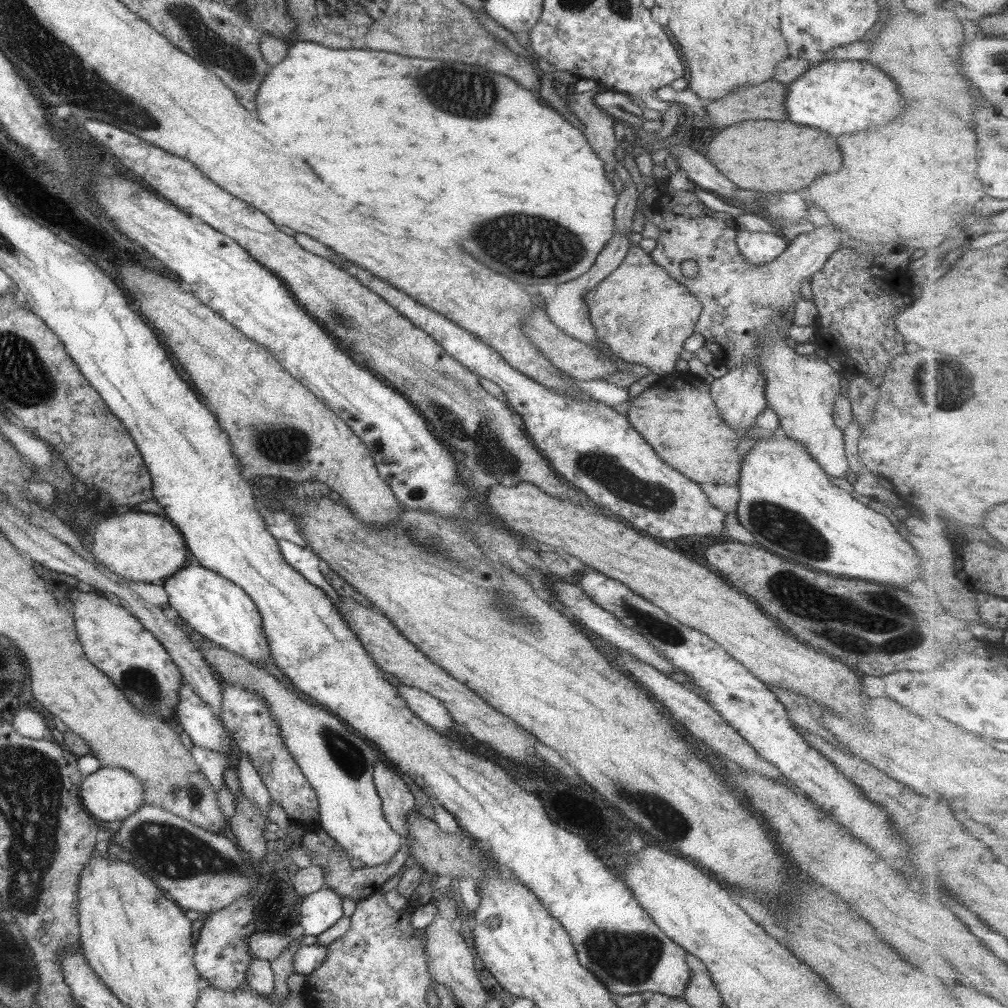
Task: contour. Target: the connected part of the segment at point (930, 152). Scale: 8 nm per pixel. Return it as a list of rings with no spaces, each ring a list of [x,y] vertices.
[[[937,100],[907,102],[905,112],[897,116],[895,122],[875,132],[839,136],[837,144],[843,154],[842,167],[837,174],[813,180],[807,188],[806,201],[823,210],[828,222],[840,228],[846,238],[857,240],[863,246],[871,245],[876,249],[895,238],[905,238],[909,245],[919,244],[919,236],[923,234],[951,235],[957,232],[966,216],[974,214],[975,204],[987,196],[979,172],[975,132],[967,122],[945,112]]]

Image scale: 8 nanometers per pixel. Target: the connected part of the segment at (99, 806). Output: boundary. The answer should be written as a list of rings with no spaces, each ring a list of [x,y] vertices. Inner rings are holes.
[[[116,767],[99,768],[96,772],[88,776],[83,776],[78,792],[80,803],[85,811],[92,817],[103,822],[121,822],[127,816],[137,812],[141,808],[143,787],[135,776],[129,772]]]

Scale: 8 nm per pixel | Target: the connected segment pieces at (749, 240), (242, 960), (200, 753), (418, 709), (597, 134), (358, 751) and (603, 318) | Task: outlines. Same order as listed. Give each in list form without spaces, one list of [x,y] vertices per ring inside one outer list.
[[[736,231],[737,250],[753,266],[763,266],[785,250],[788,241],[780,233]]]
[[[258,893],[233,901],[228,907],[208,913],[194,944],[193,966],[203,983],[217,990],[235,990],[247,987],[246,970],[252,961],[247,939],[256,932],[253,924],[253,907]]]
[[[191,746],[190,756],[205,776],[205,784],[213,792],[219,792],[223,785],[223,772],[229,766],[225,757],[222,754],[213,752],[213,750],[199,748],[199,746]]]
[[[401,683],[394,685],[394,689],[405,701],[406,707],[435,732],[445,733],[453,726],[451,717],[446,712],[445,707],[430,694]]]
[[[599,85],[582,93],[566,90],[562,94],[566,97],[569,110],[584,125],[585,140],[597,158],[602,160],[605,178],[611,182],[616,161],[613,151],[618,144],[613,136],[613,122],[616,120],[593,103],[594,96],[602,91],[605,90]]]
[[[185,622],[180,627],[189,630],[189,639],[197,645],[202,659],[208,669],[215,673],[217,680],[223,680],[226,684],[238,684],[239,688],[264,700],[270,717],[276,722],[285,749],[317,795],[321,830],[336,840],[347,856],[361,860],[365,867],[392,860],[404,839],[393,832],[385,821],[380,798],[375,793],[373,764],[375,760],[382,759],[381,754],[349,733],[343,722],[329,710],[302,701],[263,668],[252,665],[243,657],[219,647],[195,631],[191,632],[192,628]]]
[[[637,243],[628,245],[625,258],[618,268],[603,278],[595,288],[591,288],[587,294],[584,294],[584,300],[587,304],[589,320],[607,354],[615,355],[631,367],[642,364],[649,372],[659,377],[673,372],[677,355],[682,351],[685,340],[693,334],[694,322],[701,310],[697,299],[680,283],[665,274],[663,268],[654,264],[649,253],[643,251]]]

